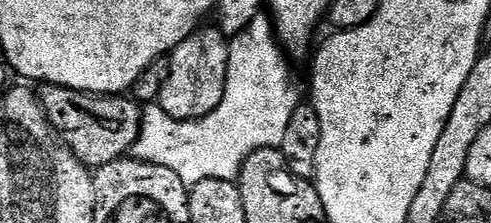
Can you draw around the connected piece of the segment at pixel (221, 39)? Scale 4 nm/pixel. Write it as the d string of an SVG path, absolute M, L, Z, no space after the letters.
M221 28L203 31L184 40L170 55L172 73L160 93L158 105L177 121L208 116L225 99L234 49L232 51L231 40Z

